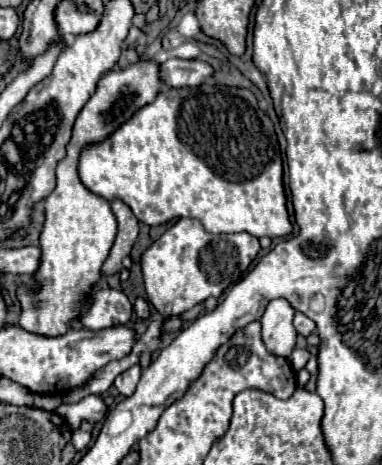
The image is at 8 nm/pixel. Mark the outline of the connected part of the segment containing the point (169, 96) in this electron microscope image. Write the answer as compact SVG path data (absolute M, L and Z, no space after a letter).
M208 78L206 82L202 82L200 86L194 88L164 88L160 90L160 94L156 96L156 100L148 106L142 106L128 122L124 122L124 126L116 128L108 138L104 138L104 142L94 142L88 144L82 154L80 154L80 180L82 184L102 196L104 200L112 202L112 200L122 200L124 204L130 206L130 210L134 212L134 216L148 224L148 226L160 226L166 224L174 218L196 218L204 224L204 228L210 234L228 234L228 232L248 232L256 238L262 236L270 236L270 238L280 238L280 236L288 236L292 232L292 224L288 218L288 210L286 210L286 196L284 196L284 186L282 186L282 158L280 158L280 148L278 148L278 140L276 140L276 132L274 126L268 118L266 112L262 112L258 108L258 100L250 90L244 88L230 88L230 86L222 86L218 84L214 78Z

